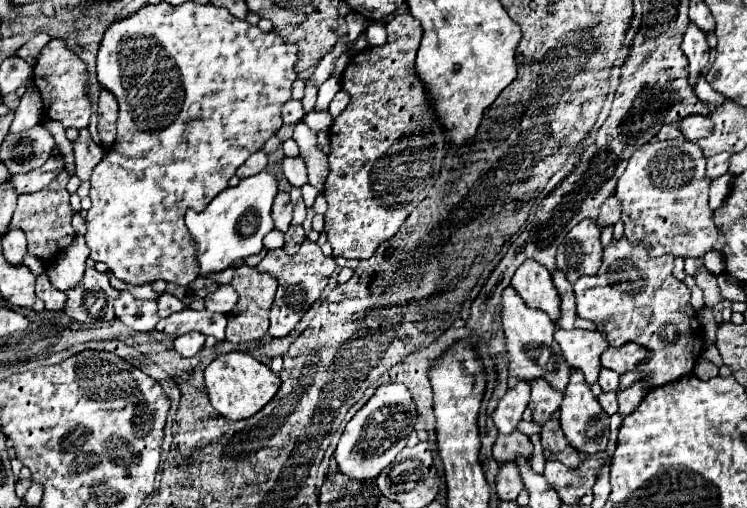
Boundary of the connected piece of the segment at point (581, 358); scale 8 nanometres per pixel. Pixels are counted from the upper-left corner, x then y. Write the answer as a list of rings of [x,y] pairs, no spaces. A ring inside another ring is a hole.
[[[558,329],[554,335],[556,343],[562,349],[564,359],[570,363],[570,367],[580,369],[586,377],[588,385],[594,385],[600,375],[600,355],[610,347],[606,337],[600,331],[584,331],[584,329],[572,329],[564,331]]]

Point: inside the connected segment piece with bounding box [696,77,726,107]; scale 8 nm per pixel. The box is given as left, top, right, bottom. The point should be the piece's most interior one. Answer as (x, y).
(704, 92)

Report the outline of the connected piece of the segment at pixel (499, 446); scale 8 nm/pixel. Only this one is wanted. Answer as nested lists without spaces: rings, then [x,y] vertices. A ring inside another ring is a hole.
[[[514,431],[510,435],[498,435],[494,451],[492,451],[494,459],[498,463],[502,461],[516,461],[516,457],[524,457],[526,461],[532,459],[532,443],[526,435],[522,435],[520,431]]]

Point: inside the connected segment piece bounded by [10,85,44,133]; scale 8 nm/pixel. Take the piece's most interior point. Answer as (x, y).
(29, 113)

